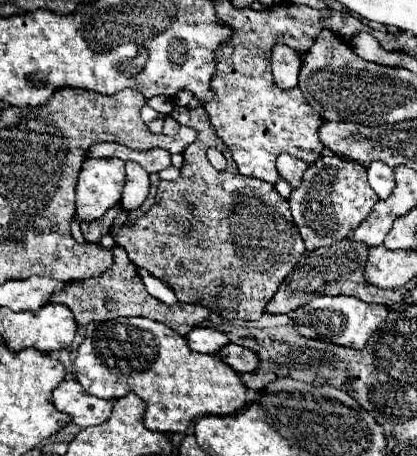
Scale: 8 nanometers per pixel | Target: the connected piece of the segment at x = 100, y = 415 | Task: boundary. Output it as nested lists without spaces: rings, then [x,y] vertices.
[[[63,380],[53,390],[53,402],[57,410],[69,414],[71,420],[81,428],[103,424],[113,410],[111,400],[101,400],[87,394],[77,380]]]

